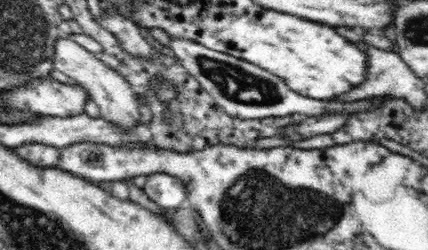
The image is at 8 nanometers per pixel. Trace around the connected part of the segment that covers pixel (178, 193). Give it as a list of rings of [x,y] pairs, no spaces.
[[[166,173],[148,175],[142,189],[150,200],[163,209],[180,208],[186,205],[185,186],[175,176]]]

